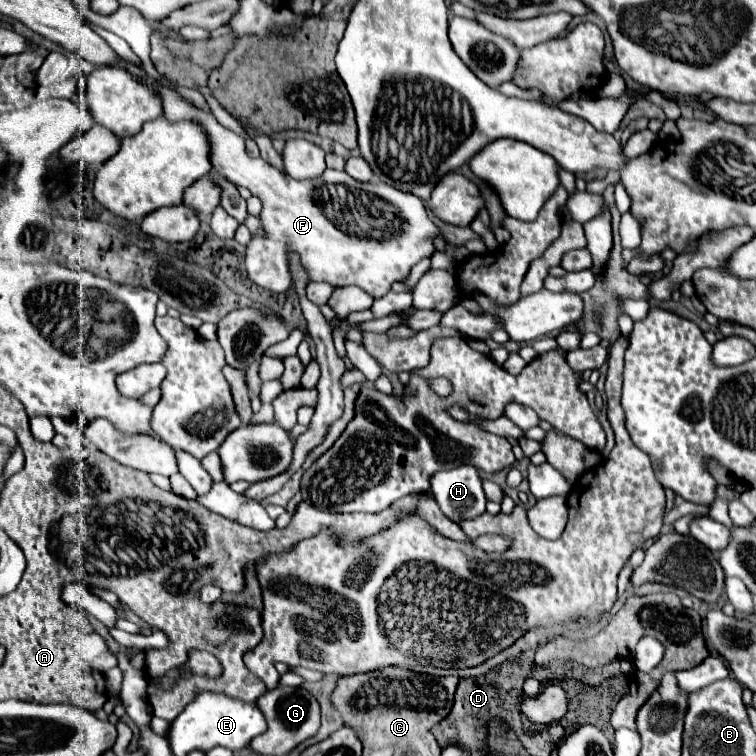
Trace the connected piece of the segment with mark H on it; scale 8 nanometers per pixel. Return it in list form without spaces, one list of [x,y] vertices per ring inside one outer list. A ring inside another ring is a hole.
[[[469,464],[435,474],[431,478],[431,492],[435,494],[441,512],[453,522],[475,518],[485,512],[485,492],[479,472]]]

